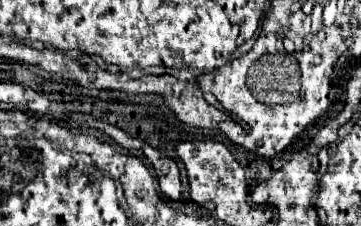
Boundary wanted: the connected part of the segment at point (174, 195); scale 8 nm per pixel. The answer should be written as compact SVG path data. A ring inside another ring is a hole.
M142 144L142 152L146 154L146 158L152 162L154 170L156 170L162 194L168 200L176 202L180 198L180 190L182 190L180 172L178 172L176 162L172 158L168 158L168 156L152 156L152 148L148 144Z

